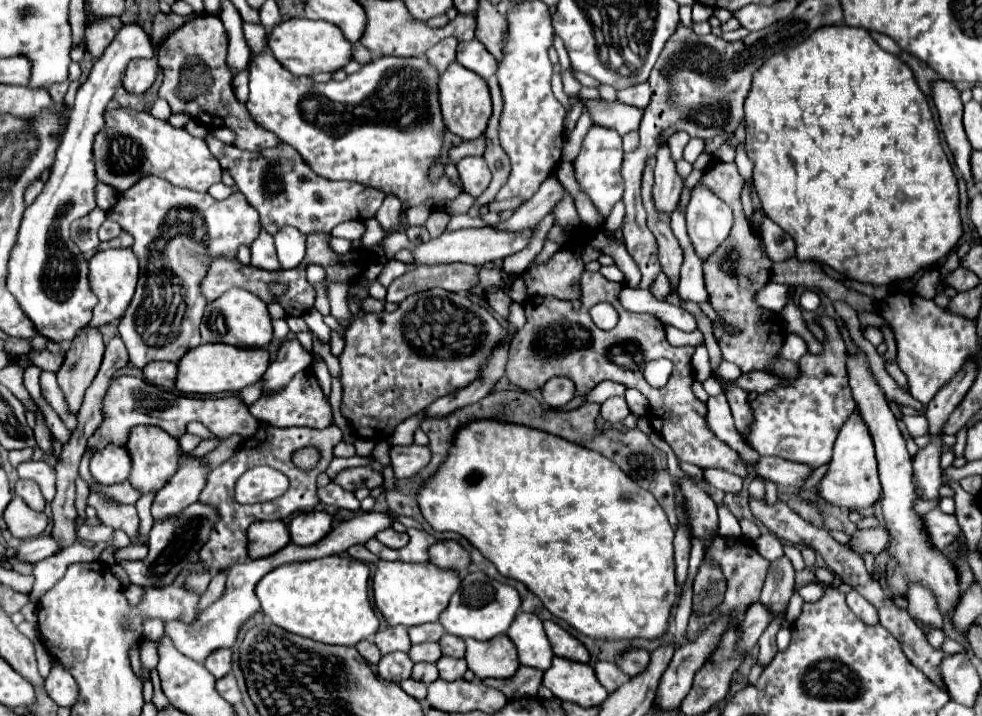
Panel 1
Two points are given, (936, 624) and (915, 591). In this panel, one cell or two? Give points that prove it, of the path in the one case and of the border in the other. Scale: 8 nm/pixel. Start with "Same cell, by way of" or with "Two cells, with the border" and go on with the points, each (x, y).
Same cell, by way of (927, 608)

